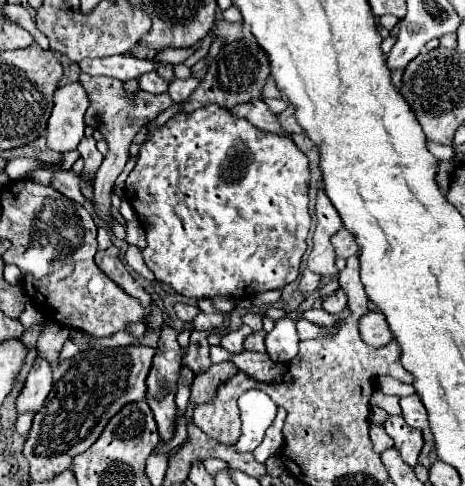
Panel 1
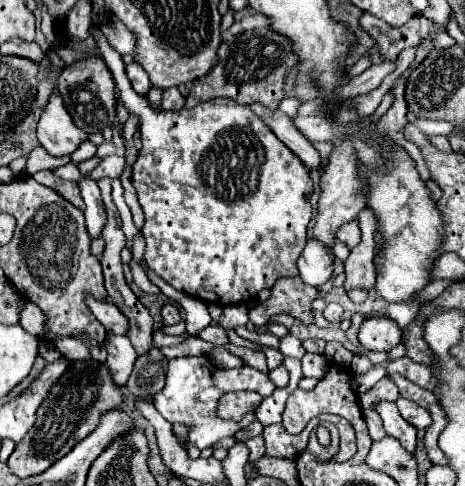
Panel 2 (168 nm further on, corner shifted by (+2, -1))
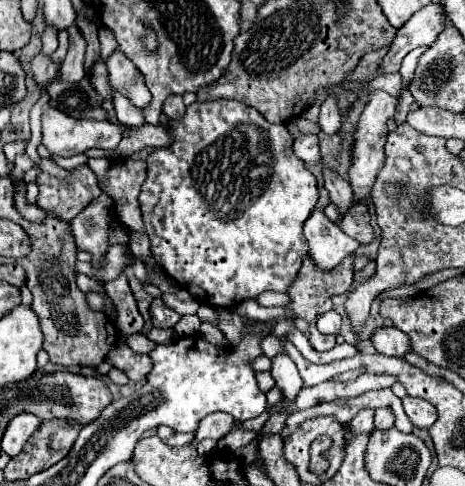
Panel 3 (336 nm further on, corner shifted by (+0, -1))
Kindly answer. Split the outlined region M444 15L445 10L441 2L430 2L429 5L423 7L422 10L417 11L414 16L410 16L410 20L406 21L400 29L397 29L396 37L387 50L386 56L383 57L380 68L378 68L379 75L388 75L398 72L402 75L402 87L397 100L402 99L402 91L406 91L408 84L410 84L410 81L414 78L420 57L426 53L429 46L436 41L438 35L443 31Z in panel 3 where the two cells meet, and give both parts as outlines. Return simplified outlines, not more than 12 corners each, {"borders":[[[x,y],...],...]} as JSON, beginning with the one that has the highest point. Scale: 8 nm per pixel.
{"borders":[[[430,2],[397,29],[378,74],[398,73],[410,51],[443,31],[441,2]],[[429,46],[413,49],[404,57],[399,73],[402,87],[397,100],[402,91],[414,78],[418,61]]]}

